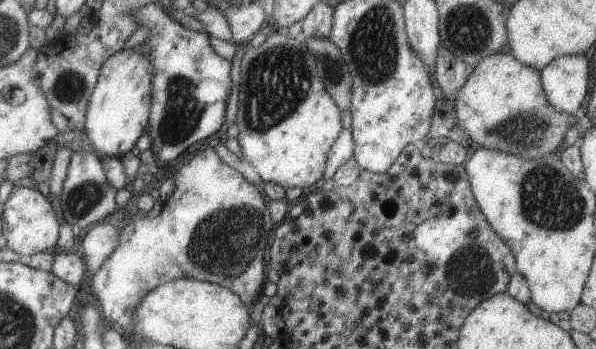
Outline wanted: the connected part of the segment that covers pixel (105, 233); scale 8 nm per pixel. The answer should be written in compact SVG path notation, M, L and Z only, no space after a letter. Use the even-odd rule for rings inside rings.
M99 222L93 226L81 240L83 259L89 275L94 273L103 260L109 258L113 248L117 246L119 230L110 223Z

